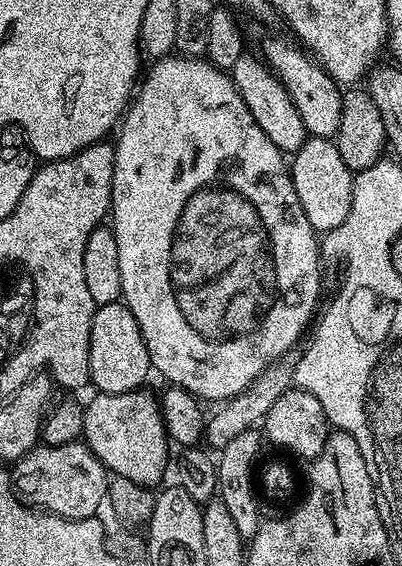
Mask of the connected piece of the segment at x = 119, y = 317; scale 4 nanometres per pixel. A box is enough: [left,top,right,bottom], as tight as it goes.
[90,302,150,394]

